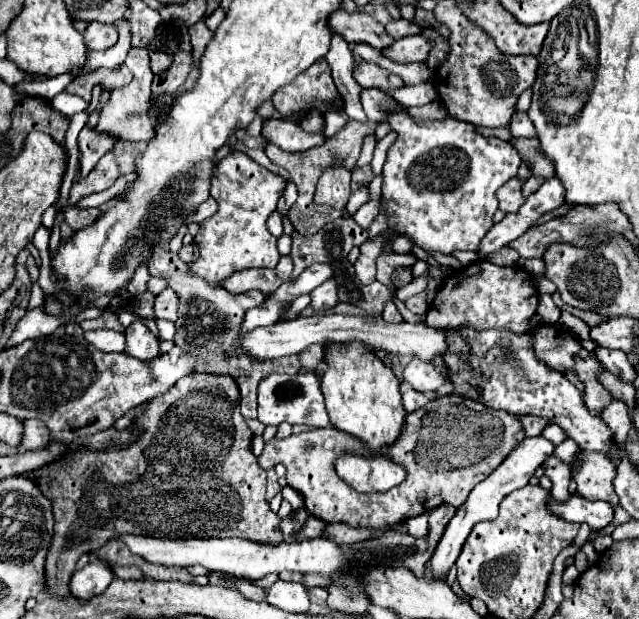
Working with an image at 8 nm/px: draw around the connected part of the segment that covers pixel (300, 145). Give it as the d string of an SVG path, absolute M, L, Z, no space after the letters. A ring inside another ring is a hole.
M267 119L263 122L262 136L269 137L283 151L295 153L305 151L315 145L323 145L327 137L323 133L305 133L297 123L289 123L283 119Z

